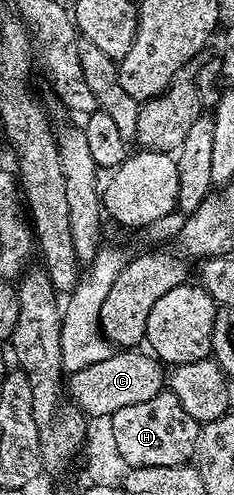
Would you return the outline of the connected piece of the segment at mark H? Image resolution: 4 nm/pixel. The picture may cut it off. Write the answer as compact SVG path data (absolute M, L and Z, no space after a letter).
M163 391L144 403L123 407L110 417L117 449L130 467L176 467L195 456L200 422L180 407L180 399L174 393Z

